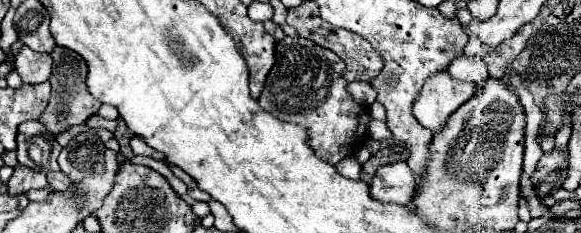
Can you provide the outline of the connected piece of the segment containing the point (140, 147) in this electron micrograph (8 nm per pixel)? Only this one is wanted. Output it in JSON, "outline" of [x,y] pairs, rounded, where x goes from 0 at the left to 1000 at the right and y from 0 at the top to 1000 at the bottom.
{"outline":[[[229,588],[225,597],[225,639],[229,639],[229,665],[250,665],[250,674],[263,674],[263,682],[274,682],[281,691],[281,665],[274,648],[263,648],[246,597],[239,588]]]}

